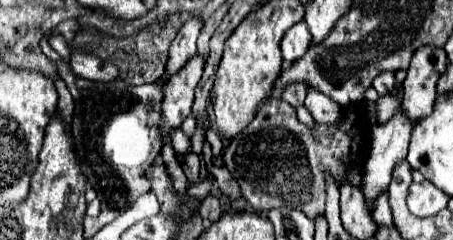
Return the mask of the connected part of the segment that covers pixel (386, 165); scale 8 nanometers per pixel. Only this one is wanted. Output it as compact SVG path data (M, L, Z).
M397 112L385 124L371 126L371 130L369 130L369 150L367 150L367 156L365 156L365 166L363 166L363 176L361 176L361 190L363 190L369 214L373 214L373 210L375 210L375 200L383 192L387 192L389 182L393 178L393 170L397 168L397 162L405 160L407 146L409 146L409 136L411 136L411 126L401 112Z

